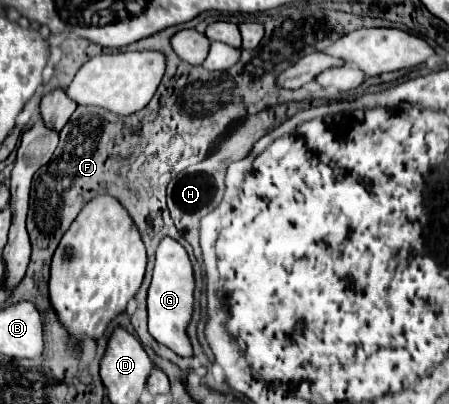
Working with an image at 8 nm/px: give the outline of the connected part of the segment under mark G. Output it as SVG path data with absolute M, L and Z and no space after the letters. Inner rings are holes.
M169 236L161 238L155 252L155 270L153 270L153 280L149 286L149 296L147 296L149 334L159 344L171 348L179 356L193 356L189 338L185 334L185 328L193 310L193 286L195 286L193 268L191 268L185 248Z

